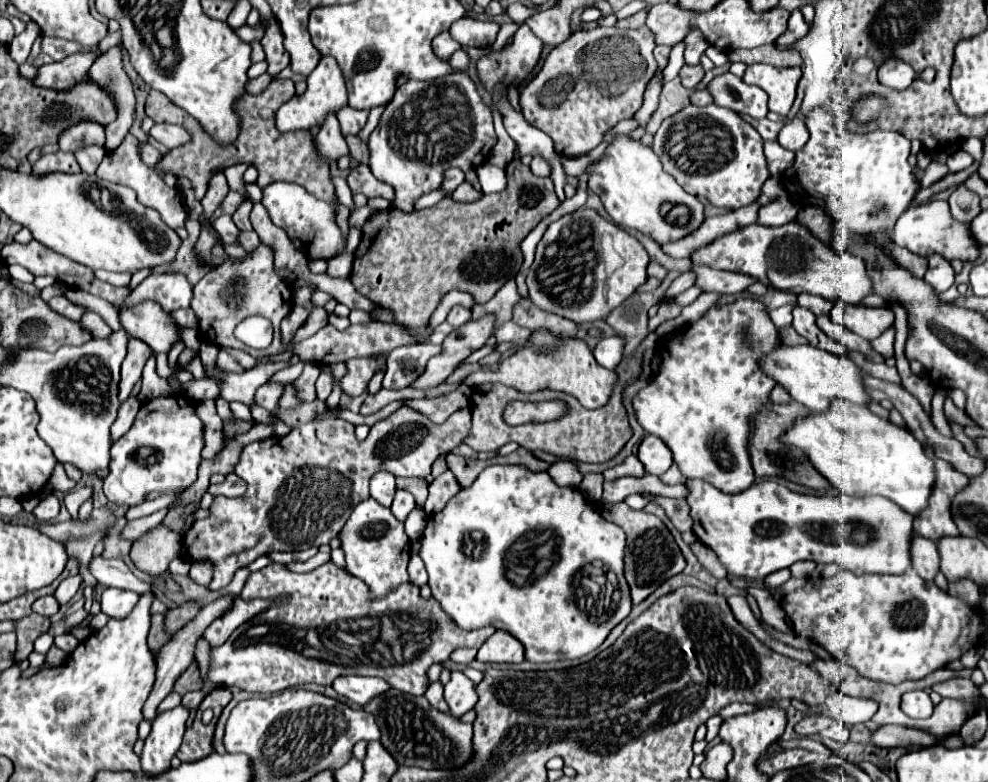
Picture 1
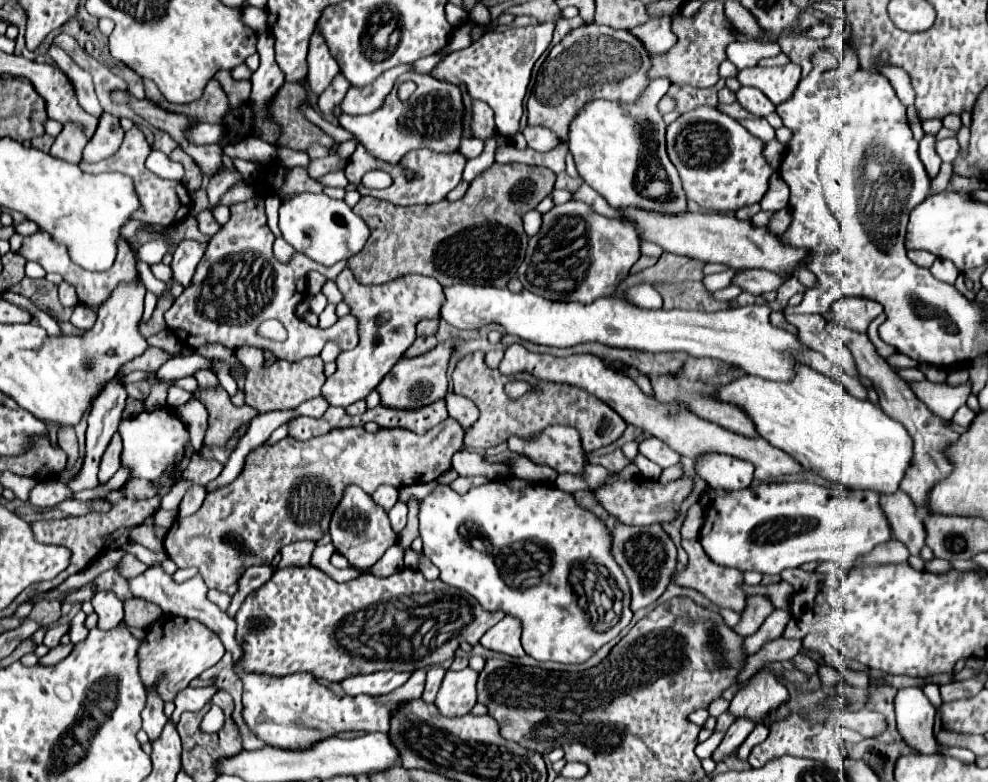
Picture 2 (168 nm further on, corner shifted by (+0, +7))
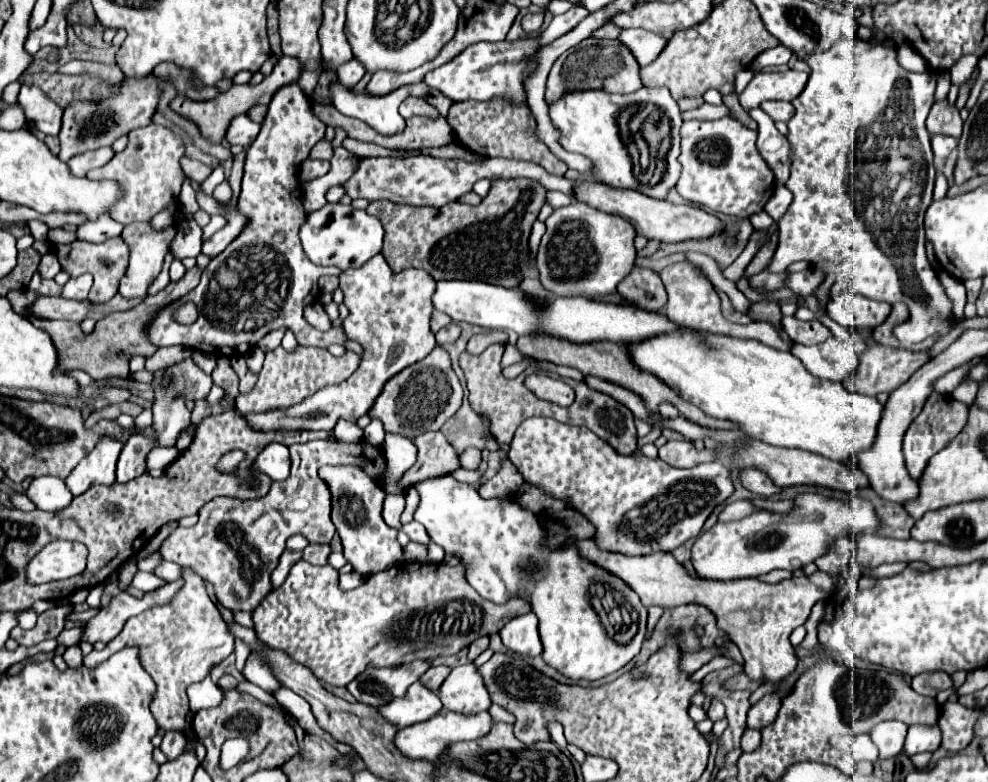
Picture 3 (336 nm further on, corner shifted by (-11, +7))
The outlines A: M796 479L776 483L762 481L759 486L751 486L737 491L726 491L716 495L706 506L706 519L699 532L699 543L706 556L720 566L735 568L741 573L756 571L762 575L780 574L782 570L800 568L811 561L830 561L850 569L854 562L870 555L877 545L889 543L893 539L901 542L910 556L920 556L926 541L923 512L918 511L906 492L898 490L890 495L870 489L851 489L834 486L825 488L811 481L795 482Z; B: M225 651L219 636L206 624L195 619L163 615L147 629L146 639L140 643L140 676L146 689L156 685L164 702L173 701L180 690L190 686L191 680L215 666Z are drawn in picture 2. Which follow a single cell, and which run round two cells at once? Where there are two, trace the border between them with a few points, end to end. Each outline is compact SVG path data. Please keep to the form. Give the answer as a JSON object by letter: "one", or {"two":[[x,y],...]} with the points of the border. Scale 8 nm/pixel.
{"A":{"two":[[880,493],[880,506],[888,519],[893,538]]},"B":"one"}

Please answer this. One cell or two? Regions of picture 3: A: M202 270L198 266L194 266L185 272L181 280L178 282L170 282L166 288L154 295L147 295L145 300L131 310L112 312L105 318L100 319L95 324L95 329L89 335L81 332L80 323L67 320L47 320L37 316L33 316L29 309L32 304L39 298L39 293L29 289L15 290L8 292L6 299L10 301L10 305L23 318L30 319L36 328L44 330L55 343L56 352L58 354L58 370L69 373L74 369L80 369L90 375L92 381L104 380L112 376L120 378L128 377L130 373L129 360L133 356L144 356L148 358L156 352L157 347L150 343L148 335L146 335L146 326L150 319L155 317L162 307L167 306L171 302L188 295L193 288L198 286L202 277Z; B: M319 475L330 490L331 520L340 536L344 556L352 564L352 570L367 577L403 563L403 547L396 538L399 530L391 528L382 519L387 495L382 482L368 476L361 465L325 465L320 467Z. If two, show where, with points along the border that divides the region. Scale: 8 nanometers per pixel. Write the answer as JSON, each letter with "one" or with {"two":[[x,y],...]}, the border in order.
{"A":"one","B":"one"}

